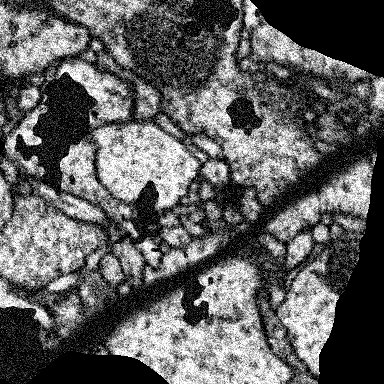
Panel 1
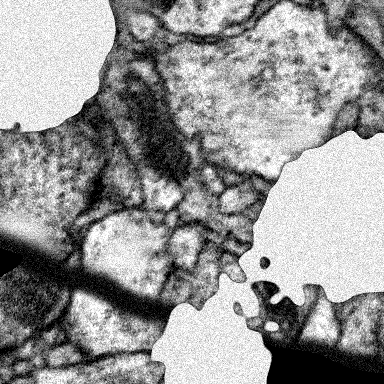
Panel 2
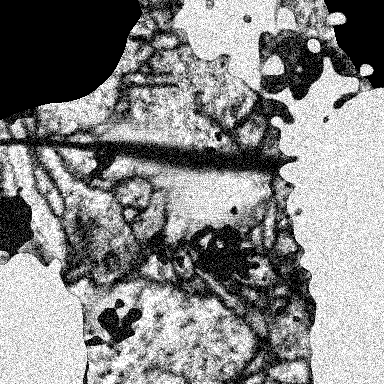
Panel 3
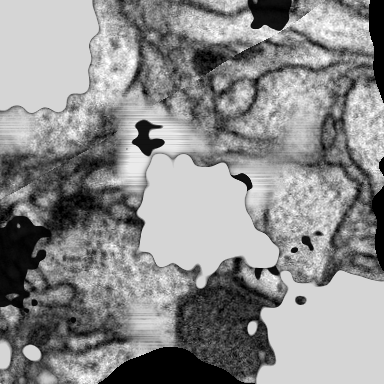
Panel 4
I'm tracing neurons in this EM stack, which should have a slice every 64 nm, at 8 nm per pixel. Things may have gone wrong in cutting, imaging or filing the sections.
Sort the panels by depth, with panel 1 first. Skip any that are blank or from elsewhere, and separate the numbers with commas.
1, 3, 4, 2

